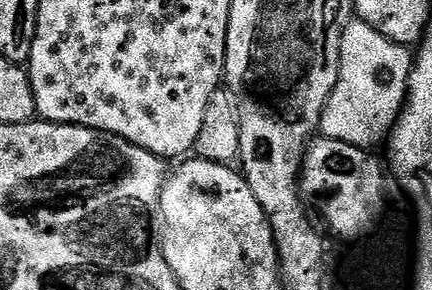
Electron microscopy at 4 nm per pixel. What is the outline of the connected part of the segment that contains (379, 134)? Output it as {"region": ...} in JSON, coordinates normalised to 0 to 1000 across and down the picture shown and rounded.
{"region":[[[836,72],[808,79],[787,141],[782,276],[778,307],[769,307],[769,334],[759,334],[759,362],[750,362],[743,462],[806,500],[866,514],[910,452],[940,362],[956,238],[951,166],[928,162],[924,148],[870,114],[861,86]]]}

